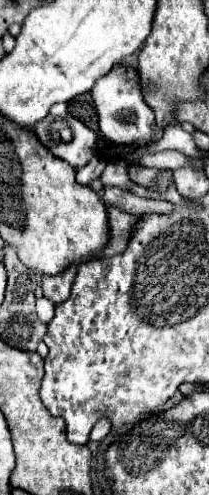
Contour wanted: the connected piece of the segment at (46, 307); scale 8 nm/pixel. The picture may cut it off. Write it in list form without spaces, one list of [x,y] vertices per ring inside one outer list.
[[[39,298],[37,300],[37,316],[39,316],[39,320],[43,324],[49,324],[53,314],[55,314],[55,304],[51,300],[47,300],[47,298]]]

